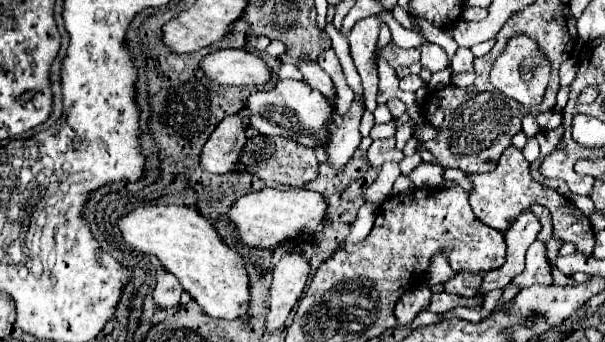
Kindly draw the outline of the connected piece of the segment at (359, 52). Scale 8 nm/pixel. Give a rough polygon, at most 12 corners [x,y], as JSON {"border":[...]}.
{"border":[[359,20],[349,32],[351,56],[361,76],[367,110],[377,108],[375,62],[383,20]]}

